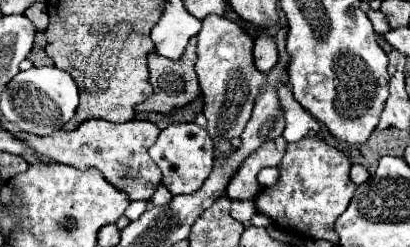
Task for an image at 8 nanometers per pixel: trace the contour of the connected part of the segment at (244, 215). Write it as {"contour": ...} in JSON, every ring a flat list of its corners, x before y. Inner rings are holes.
{"contour":[[232,201,232,217,240,223,248,223,250,217,256,213,254,201]]}

